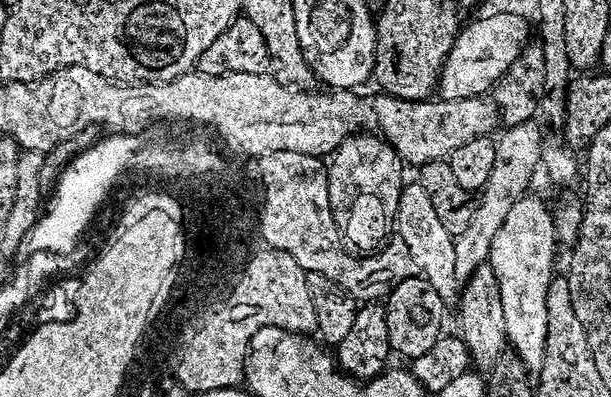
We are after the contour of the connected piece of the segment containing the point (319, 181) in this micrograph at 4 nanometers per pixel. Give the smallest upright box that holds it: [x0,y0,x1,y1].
[259,150,419,302]

